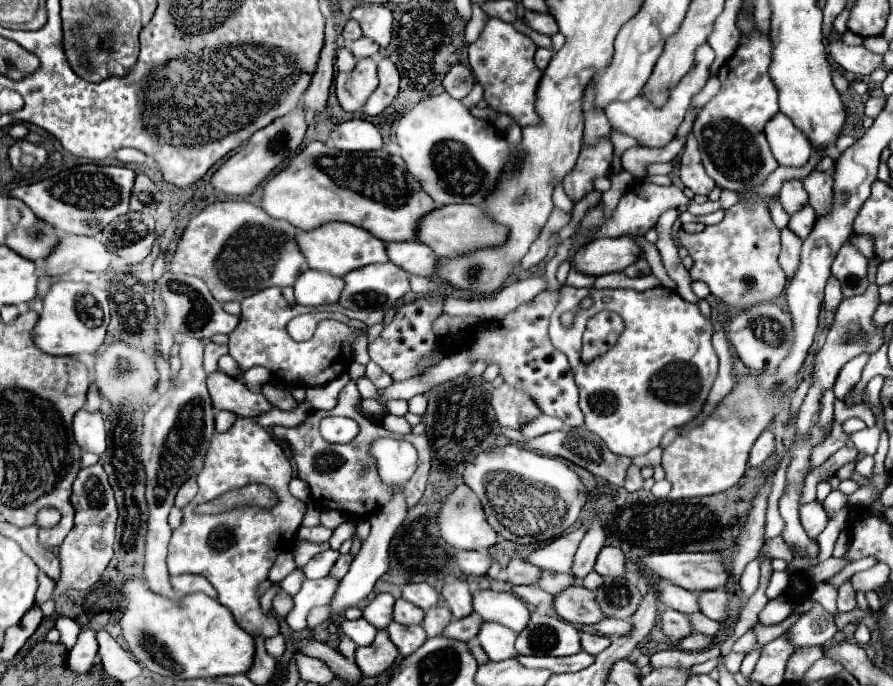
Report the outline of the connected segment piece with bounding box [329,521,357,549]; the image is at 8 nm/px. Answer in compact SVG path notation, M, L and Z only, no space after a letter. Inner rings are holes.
M345 521L343 525L339 525L339 527L333 531L333 537L331 537L331 541L329 541L331 549L339 549L343 541L351 539L353 533L355 533L355 529L357 529L357 525L355 525L353 521Z

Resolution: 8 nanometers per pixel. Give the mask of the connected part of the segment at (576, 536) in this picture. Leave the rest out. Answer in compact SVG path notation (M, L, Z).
M577 527L575 531L563 533L561 537L553 539L549 545L543 545L541 549L529 553L527 561L547 569L547 571L557 571L557 573L567 573L571 571L571 563L575 557L575 551L585 535L583 527Z

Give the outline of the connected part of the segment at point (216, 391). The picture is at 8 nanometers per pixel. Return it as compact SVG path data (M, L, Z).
M215 371L207 377L207 389L217 411L233 411L241 417L257 417L271 409L271 403L261 395L249 391L239 379Z

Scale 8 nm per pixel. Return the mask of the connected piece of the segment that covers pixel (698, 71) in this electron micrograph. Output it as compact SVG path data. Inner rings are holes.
M709 45L699 47L697 53L695 53L695 65L693 65L691 71L679 81L679 85L675 85L675 87L669 91L667 103L665 103L663 107L659 107L659 109L655 109L655 105L653 105L647 97L643 97L643 95L631 99L631 101L627 101L627 103L611 103L611 105L605 109L605 115L607 115L609 123L611 123L611 127L617 129L617 131L623 133L623 135L629 135L629 137L637 139L637 143L643 145L643 147L665 147L665 145L677 135L677 129L679 129L679 125L681 125L683 119L685 119L685 113L687 113L687 109L689 109L689 105L691 105L691 99L693 99L693 97L703 89L703 85L707 83L707 79L709 79L709 75L711 75L709 69L711 69L713 59L715 59L715 53L713 53L713 49L711 49Z

